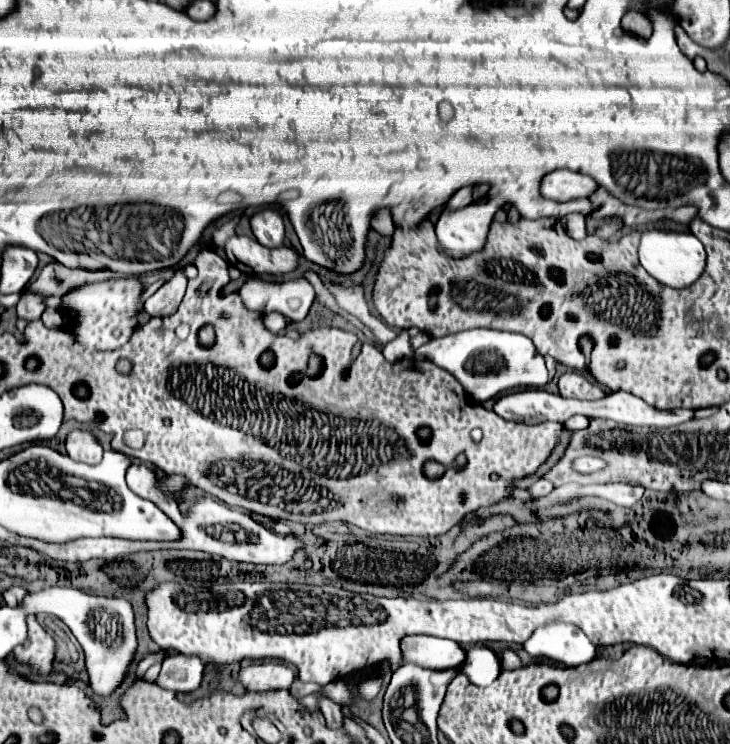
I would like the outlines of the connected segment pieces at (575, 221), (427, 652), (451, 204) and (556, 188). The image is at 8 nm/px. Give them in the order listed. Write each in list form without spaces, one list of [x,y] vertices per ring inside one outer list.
[[[568,214],[566,216],[566,232],[574,240],[584,240],[586,238],[586,218],[580,214]]]
[[[412,636],[402,640],[404,662],[414,662],[430,670],[458,668],[466,660],[466,650],[454,642],[434,636]]]
[[[462,188],[462,190],[458,190],[458,192],[448,200],[446,210],[460,210],[460,208],[472,204],[472,202],[474,202],[474,198],[472,198],[472,188]]]
[[[554,170],[542,180],[542,196],[556,202],[570,202],[574,198],[590,198],[598,184],[580,172],[572,170]]]

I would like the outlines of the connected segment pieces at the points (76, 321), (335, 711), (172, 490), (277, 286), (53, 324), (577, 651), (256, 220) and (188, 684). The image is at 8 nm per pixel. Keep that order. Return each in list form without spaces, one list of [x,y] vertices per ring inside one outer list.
[[[128,276],[128,278],[110,278],[106,282],[84,284],[84,286],[72,288],[68,294],[64,294],[62,310],[66,310],[66,314],[70,316],[68,330],[74,334],[76,344],[84,350],[118,350],[118,348],[122,348],[138,326],[138,314],[144,310],[142,292],[144,292],[144,284],[138,278]]]
[[[322,698],[320,702],[318,702],[318,706],[320,706],[320,712],[324,714],[324,718],[326,718],[326,724],[330,726],[330,728],[338,728],[338,726],[342,726],[342,710],[340,710],[340,706],[336,706],[332,700],[328,700],[328,698]]]
[[[166,474],[166,478],[162,478],[162,480],[158,478],[156,486],[162,494],[166,494],[168,500],[174,500],[178,504],[180,502],[180,492],[190,486],[190,480],[180,476],[180,474]]]
[[[248,278],[248,282],[240,288],[240,298],[248,310],[262,314],[276,310],[298,322],[308,315],[314,302],[314,288],[306,278],[282,283]]]
[[[47,307],[42,314],[42,322],[50,328],[62,328],[66,318],[64,318],[64,313],[61,310]]]
[[[554,622],[534,630],[522,648],[532,658],[548,658],[564,666],[580,666],[596,658],[596,648],[586,634],[566,622]]]
[[[264,208],[250,220],[256,240],[268,248],[278,248],[284,242],[284,222],[276,210]]]
[[[172,652],[162,662],[162,670],[156,684],[178,692],[190,692],[200,686],[202,672],[204,672],[204,662],[200,660],[200,656],[186,656],[180,652]]]

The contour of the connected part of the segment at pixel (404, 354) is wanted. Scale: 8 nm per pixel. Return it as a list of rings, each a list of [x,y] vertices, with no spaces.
[[[402,330],[394,340],[390,340],[384,350],[382,350],[384,358],[388,362],[396,362],[396,360],[402,360],[402,358],[412,358],[414,356],[414,348],[410,344],[410,334],[408,330]]]

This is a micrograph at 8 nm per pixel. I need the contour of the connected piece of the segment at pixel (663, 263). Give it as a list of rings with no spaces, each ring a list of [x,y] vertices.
[[[646,230],[642,234],[638,248],[640,264],[656,278],[660,284],[670,288],[686,288],[690,286],[706,266],[706,252],[702,242],[694,234],[684,232],[662,232],[662,230]]]

